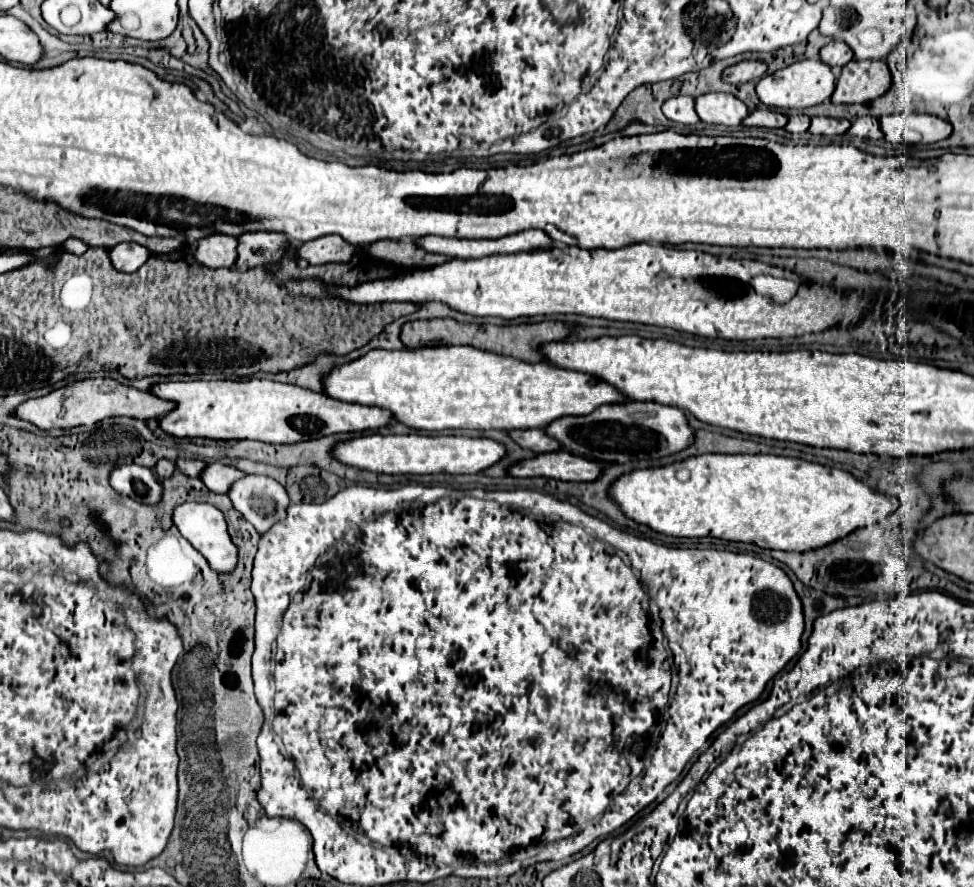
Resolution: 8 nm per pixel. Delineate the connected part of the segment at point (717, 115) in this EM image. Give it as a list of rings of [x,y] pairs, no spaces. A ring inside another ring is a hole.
[[[704,94],[696,98],[696,112],[702,122],[738,126],[746,116],[748,108],[734,94]]]

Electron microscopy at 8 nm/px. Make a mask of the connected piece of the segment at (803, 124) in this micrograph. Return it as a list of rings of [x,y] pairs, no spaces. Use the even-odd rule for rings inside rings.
[[[792,114],[784,128],[788,132],[806,132],[808,126],[810,126],[810,118],[806,114]]]

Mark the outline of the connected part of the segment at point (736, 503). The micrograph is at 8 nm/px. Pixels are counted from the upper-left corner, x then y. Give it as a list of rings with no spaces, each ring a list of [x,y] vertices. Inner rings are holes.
[[[698,454],[690,456],[682,462],[632,470],[622,474],[612,482],[612,498],[620,504],[620,510],[634,522],[648,526],[654,532],[668,536],[684,536],[684,538],[702,538],[712,532],[714,538],[734,540],[734,542],[750,542],[760,548],[774,550],[812,550],[826,546],[856,528],[874,524],[876,520],[888,516],[898,508],[898,500],[892,500],[870,486],[856,480],[852,474],[812,464],[800,458],[784,458],[770,454]],[[688,470],[688,480],[678,480],[676,472]]]

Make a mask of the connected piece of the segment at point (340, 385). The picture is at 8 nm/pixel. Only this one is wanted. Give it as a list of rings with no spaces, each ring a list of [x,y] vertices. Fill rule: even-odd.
[[[424,346],[420,350],[380,350],[334,366],[322,380],[322,394],[390,410],[394,420],[416,430],[514,430],[544,428],[562,416],[590,414],[600,404],[626,398],[600,378],[550,364],[522,362],[472,346]]]

